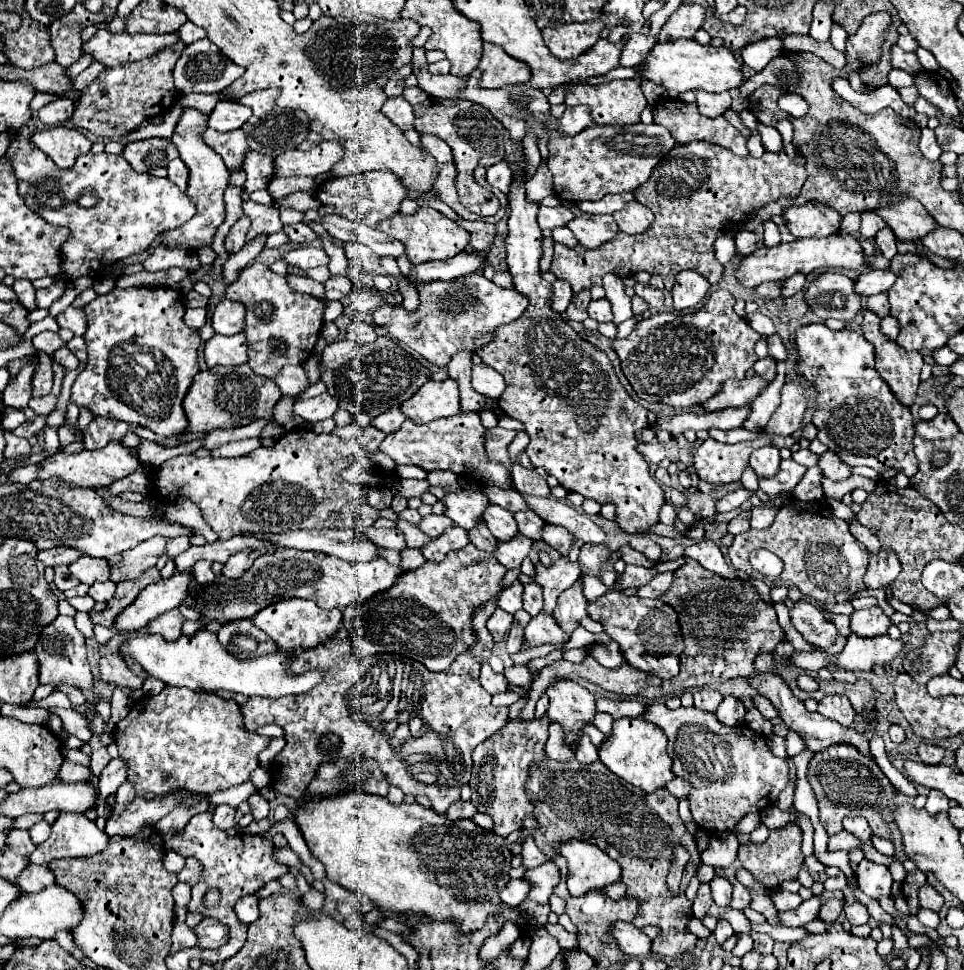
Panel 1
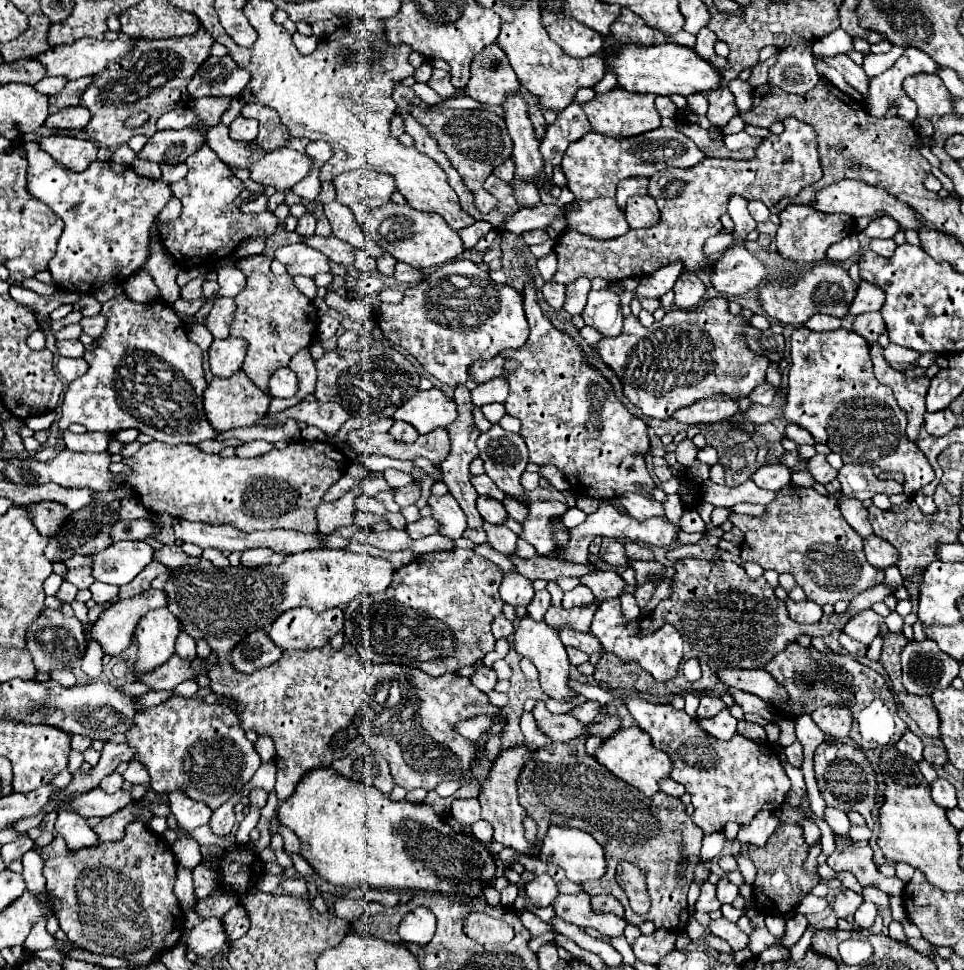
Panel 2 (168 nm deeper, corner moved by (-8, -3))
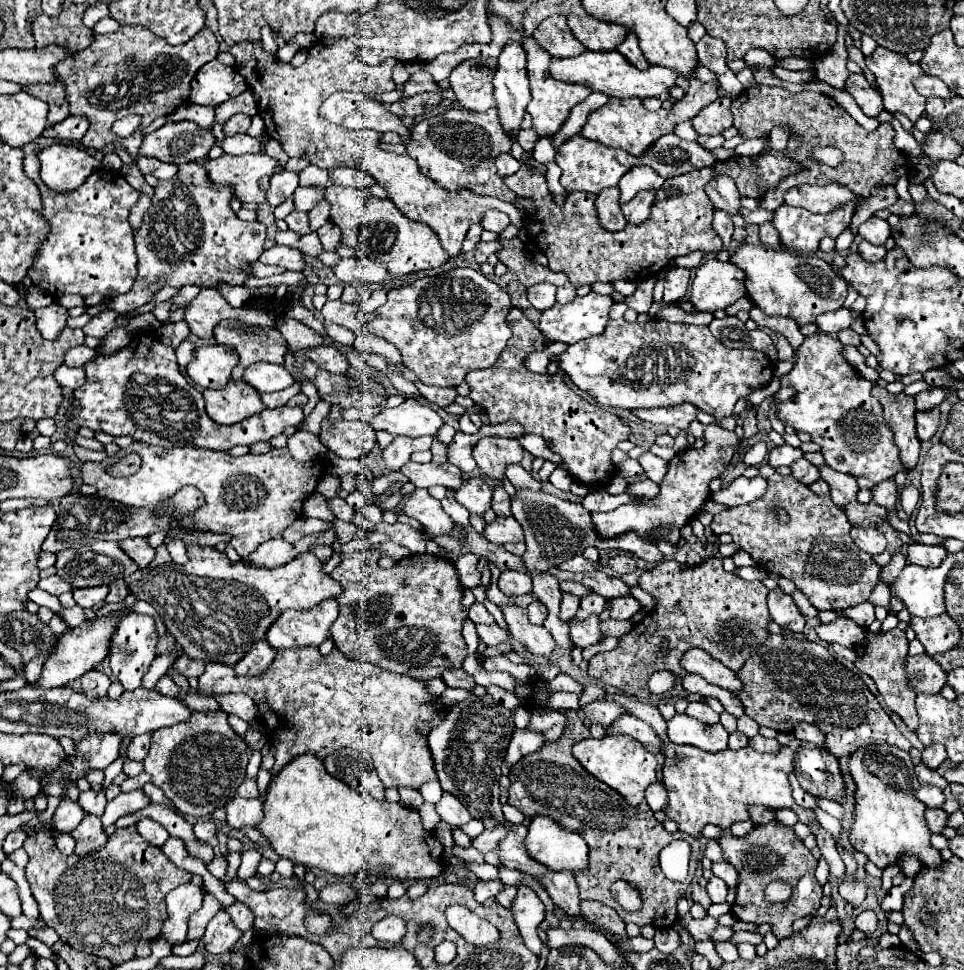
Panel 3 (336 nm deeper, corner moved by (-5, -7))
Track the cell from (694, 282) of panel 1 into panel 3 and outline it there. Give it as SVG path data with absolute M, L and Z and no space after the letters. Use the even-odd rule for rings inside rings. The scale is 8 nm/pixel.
M671 268L665 272L665 304L675 304L689 294L689 270L687 268Z

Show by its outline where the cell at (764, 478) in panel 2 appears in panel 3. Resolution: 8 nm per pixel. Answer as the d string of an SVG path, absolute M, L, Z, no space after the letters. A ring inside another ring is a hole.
M739 476L731 484L723 486L719 492L711 492L709 500L723 504L727 508L733 508L733 506L749 504L749 502L761 498L765 494L765 490L767 490L765 478L761 478L761 476L755 476L755 478Z

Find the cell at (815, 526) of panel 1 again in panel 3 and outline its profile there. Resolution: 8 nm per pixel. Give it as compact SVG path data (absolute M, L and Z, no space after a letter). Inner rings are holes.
M769 476L763 498L713 516L711 530L713 534L731 534L733 542L749 552L761 568L795 582L817 610L841 612L843 608L865 602L881 574L881 566L855 546L849 536L851 524L845 512L831 502L831 496L817 496L791 476ZM773 506L789 512L789 524L781 526L775 522L769 512Z

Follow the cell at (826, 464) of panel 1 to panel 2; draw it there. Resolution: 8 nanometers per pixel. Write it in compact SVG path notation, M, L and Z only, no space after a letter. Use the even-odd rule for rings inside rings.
M816 454L814 458L808 460L808 470L816 478L816 482L820 482L820 484L828 484L828 482L832 482L832 480L838 478L838 470L834 470L828 464L826 456L822 456L822 454Z

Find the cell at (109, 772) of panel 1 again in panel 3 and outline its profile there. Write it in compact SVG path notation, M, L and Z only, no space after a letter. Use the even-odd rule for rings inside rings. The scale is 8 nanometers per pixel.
M87 790L87 792L81 792L79 794L79 806L87 812L87 814L93 814L93 816L103 816L103 810L105 810L105 806L107 806L107 800L105 800L105 792L103 790L99 790L99 792L95 792L95 790Z

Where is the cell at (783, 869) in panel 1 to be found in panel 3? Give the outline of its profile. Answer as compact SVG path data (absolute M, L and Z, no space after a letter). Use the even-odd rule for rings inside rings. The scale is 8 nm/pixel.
M773 820L769 824L755 826L749 834L741 838L725 834L717 842L721 846L723 860L729 862L739 872L737 898L731 910L737 920L743 920L749 924L771 924L773 934L777 938L787 938L791 936L793 922L797 918L805 918L811 914L811 910L819 908L819 900L823 892L821 892L821 884L815 878L817 860L805 848L805 844L795 836L793 828L787 828L781 822ZM775 878L781 878L793 884L795 900L791 904L771 904L765 900L765 886Z

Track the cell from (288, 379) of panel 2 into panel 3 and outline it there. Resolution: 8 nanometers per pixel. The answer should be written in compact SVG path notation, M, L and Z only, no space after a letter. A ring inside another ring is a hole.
M255 362L243 370L243 380L257 388L261 394L263 392L277 392L293 384L291 374L279 366L279 364L265 364L265 362Z

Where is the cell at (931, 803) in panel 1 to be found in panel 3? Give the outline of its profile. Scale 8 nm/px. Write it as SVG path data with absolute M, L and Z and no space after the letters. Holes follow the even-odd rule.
M921 786L915 792L915 798L919 798L919 802L923 802L927 808L941 808L941 804L945 802L943 792L935 786Z

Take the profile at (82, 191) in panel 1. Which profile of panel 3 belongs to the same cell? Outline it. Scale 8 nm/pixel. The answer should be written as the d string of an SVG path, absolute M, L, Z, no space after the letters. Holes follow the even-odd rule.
M25 156L25 174L41 190L41 216L49 224L49 234L35 252L35 262L27 276L35 286L53 298L61 294L103 294L115 298L131 290L137 276L137 254L129 212L137 204L139 192L129 186L117 170L97 170L83 186L69 194L53 194L39 178L39 158Z

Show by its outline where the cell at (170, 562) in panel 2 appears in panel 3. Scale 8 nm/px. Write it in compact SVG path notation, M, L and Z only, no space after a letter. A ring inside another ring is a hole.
M127 538L121 540L119 546L141 570L145 570L149 562L155 558L155 550L147 544L147 538Z

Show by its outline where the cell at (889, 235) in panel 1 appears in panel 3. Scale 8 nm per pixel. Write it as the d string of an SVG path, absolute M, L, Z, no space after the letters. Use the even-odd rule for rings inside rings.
M861 240L857 252L859 252L861 258L865 258L867 262L879 262L879 258L883 258L887 250L885 250L883 246L875 246L875 244L867 242L867 240Z

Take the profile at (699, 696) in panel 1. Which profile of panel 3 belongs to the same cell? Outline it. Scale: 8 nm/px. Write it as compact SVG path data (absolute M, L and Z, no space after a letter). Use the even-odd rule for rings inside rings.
M691 702L691 704L687 706L685 714L691 716L691 718L697 718L697 720L703 722L703 724L717 724L717 722L719 722L719 714L715 714L715 712L713 712L707 704L703 704L703 702Z

